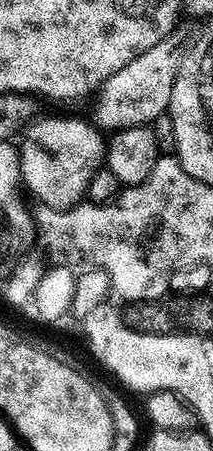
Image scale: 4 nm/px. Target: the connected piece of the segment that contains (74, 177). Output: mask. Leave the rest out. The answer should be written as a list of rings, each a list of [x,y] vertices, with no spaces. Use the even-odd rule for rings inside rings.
[[[44,117],[34,118],[21,135],[20,178],[46,208],[65,212],[83,201],[91,176],[103,165],[104,138],[82,118]]]

